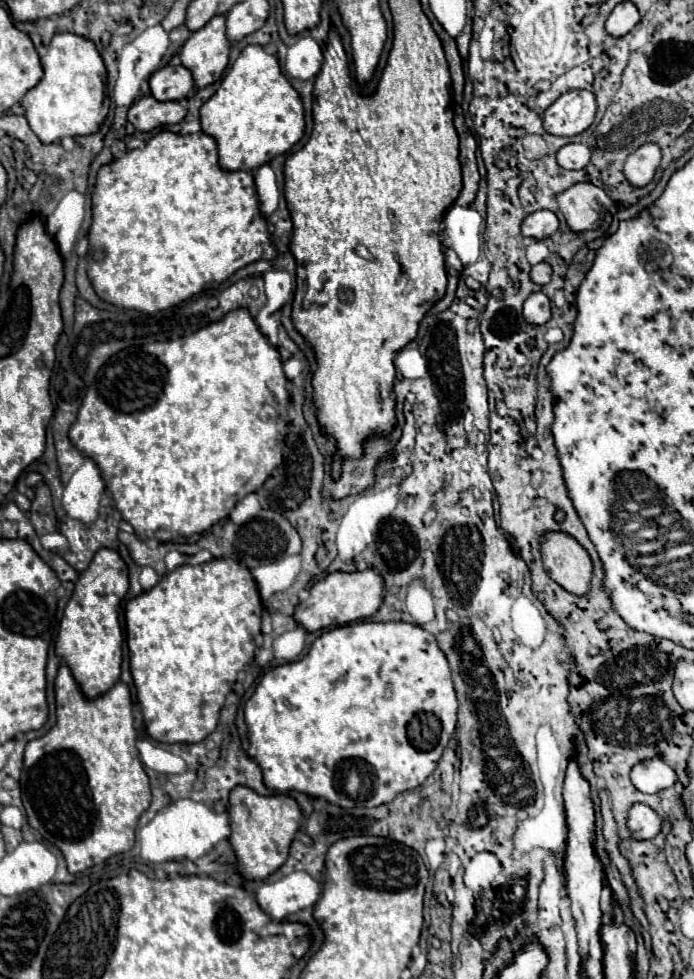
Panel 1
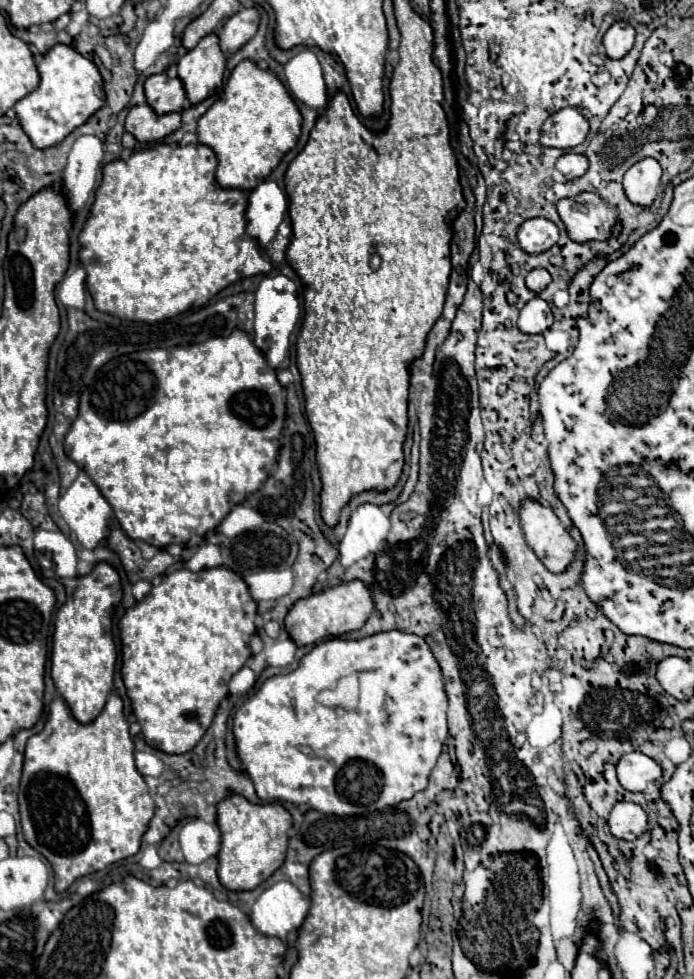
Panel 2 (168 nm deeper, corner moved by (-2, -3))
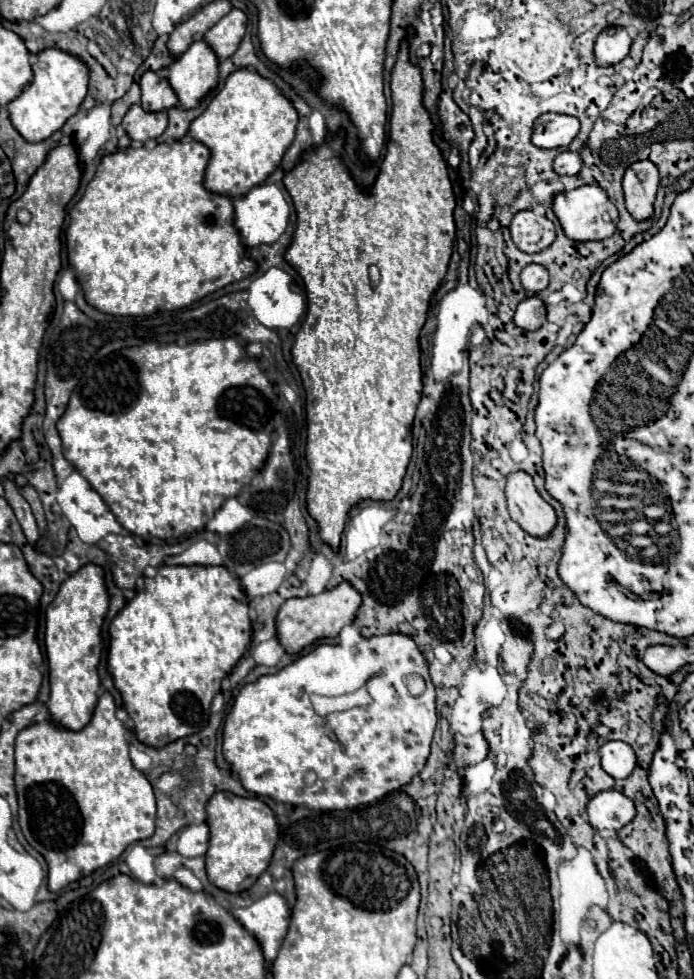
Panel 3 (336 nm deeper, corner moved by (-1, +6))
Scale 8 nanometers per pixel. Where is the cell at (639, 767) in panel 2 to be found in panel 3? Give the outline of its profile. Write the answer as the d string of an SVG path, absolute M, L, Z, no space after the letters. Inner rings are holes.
M605 742L599 750L601 766L615 780L625 780L637 768L637 754L625 742Z

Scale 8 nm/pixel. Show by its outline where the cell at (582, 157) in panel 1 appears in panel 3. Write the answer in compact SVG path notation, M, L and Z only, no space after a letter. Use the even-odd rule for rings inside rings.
M571 150L561 152L553 162L553 168L557 174L577 174L581 170L581 166L583 166L583 162L581 162L579 154L571 152Z

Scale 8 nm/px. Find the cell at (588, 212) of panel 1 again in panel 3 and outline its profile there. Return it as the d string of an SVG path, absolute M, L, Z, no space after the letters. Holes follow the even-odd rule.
M597 184L581 186L581 188L575 188L571 192L557 194L555 202L553 202L553 212L559 218L565 236L569 236L571 240L577 240L577 242L609 238L617 230L617 222L619 222L617 208L609 200L605 190L599 188Z

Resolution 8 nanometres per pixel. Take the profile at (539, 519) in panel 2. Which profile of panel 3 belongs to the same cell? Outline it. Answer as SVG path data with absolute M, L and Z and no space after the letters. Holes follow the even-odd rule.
M513 472L505 488L511 518L531 536L545 538L557 526L557 514L537 492L533 478L525 472Z

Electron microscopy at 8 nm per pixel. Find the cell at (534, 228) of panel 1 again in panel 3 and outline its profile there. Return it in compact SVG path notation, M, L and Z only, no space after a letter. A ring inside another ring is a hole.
M533 210L517 212L509 230L517 248L529 254L545 250L555 240L555 224Z

